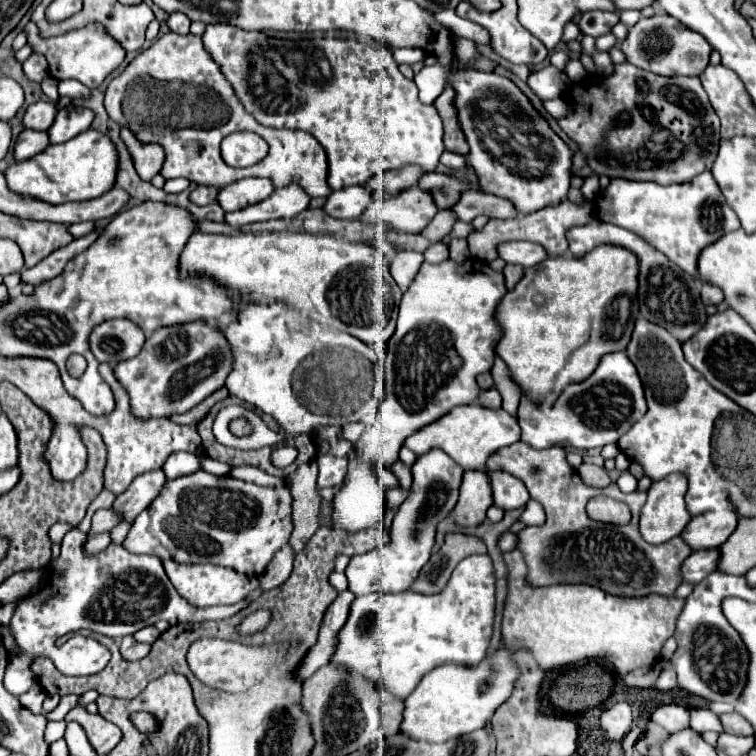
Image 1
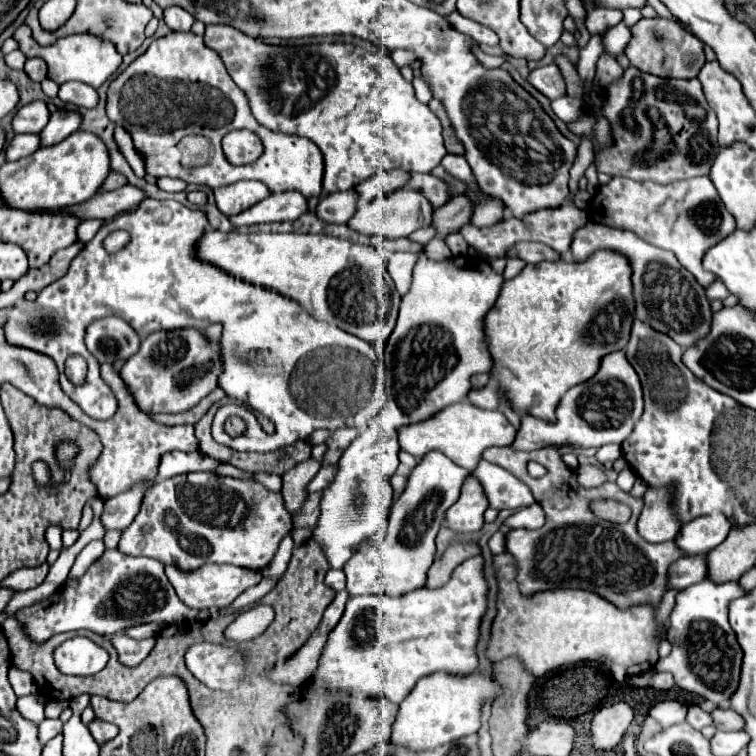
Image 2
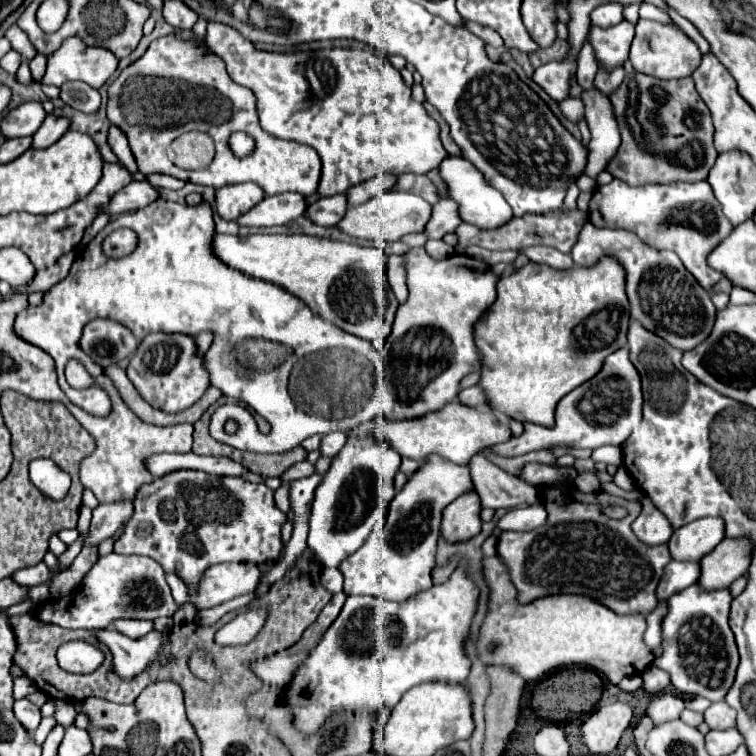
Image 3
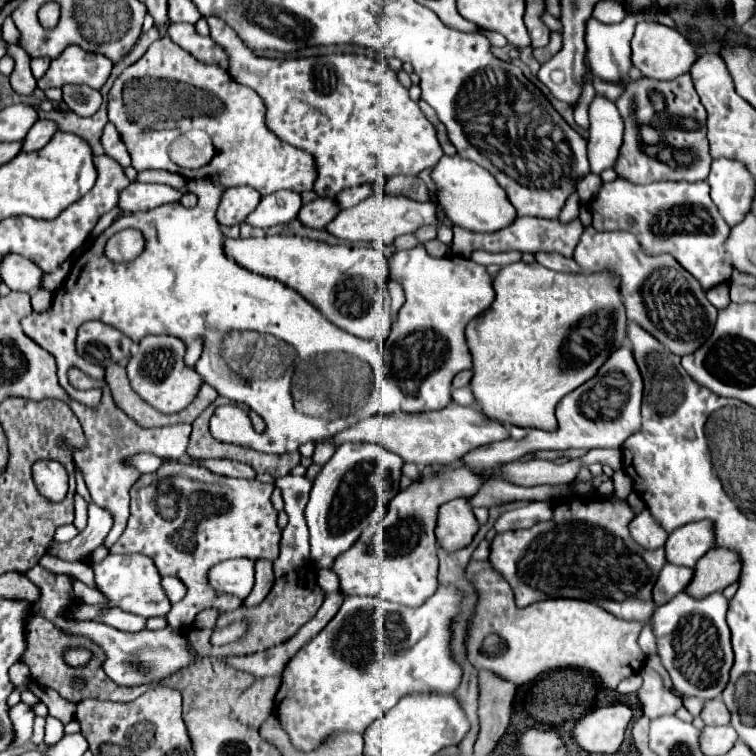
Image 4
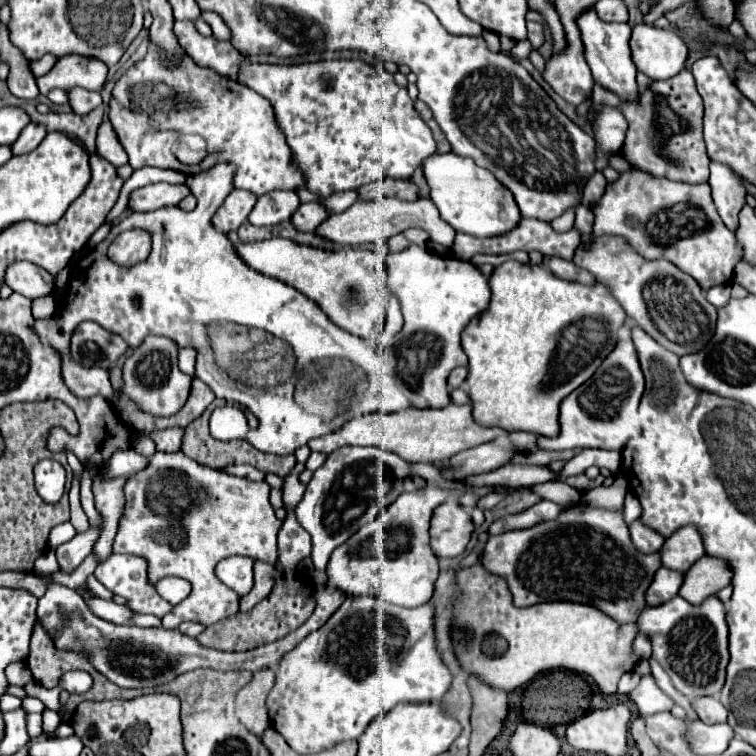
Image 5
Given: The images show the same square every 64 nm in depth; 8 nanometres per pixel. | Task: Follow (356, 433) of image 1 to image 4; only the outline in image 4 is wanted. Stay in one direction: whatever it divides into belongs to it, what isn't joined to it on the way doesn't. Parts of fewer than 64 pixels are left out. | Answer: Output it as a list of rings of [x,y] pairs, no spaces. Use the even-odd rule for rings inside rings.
[[[316,444],[316,450],[314,450],[314,454],[312,454],[312,462],[314,464],[326,464],[328,460],[330,460],[330,456],[334,454],[334,446],[332,444]]]

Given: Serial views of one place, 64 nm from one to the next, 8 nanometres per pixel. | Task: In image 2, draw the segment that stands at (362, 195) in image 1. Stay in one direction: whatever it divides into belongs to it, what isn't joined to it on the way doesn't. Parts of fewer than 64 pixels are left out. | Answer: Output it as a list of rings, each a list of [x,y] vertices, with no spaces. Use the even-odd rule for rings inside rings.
[[[334,192],[324,196],[316,206],[316,216],[326,224],[346,224],[356,210],[356,192]]]

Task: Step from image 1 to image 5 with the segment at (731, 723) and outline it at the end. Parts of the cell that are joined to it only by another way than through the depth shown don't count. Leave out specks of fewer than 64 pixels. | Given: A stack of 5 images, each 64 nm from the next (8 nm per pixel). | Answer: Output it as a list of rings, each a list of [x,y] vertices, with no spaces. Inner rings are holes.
[[[702,696],[702,698],[692,698],[692,708],[698,714],[698,718],[706,724],[716,724],[716,722],[726,722],[726,708],[712,696]]]

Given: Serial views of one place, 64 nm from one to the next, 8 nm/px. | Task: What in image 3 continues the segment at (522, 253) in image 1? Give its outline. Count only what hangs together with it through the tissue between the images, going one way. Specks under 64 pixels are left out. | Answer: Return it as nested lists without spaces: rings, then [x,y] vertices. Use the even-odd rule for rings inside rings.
[[[534,246],[534,248],[526,248],[522,250],[532,262],[536,264],[548,264],[556,270],[568,270],[574,266],[574,260],[568,256],[568,254],[562,254],[554,248],[548,248],[548,246]]]

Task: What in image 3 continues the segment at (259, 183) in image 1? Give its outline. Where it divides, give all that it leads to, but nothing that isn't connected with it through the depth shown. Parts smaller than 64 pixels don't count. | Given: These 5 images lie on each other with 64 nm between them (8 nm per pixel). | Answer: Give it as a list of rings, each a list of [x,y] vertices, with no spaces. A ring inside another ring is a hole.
[[[254,182],[224,186],[216,190],[216,212],[224,220],[238,220],[238,216],[252,210],[262,198],[264,192]]]

